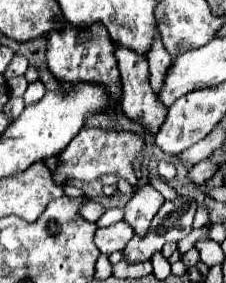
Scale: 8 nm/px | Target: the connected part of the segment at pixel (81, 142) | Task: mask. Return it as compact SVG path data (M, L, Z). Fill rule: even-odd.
M81 129L73 141L67 145L67 149L59 155L59 167L53 173L53 179L63 185L67 181L83 181L89 183L99 177L117 175L125 177L133 187L137 185L137 177L133 171L133 161L137 155L141 155L145 149L143 137L133 133L115 133L115 131L101 131L101 129Z

